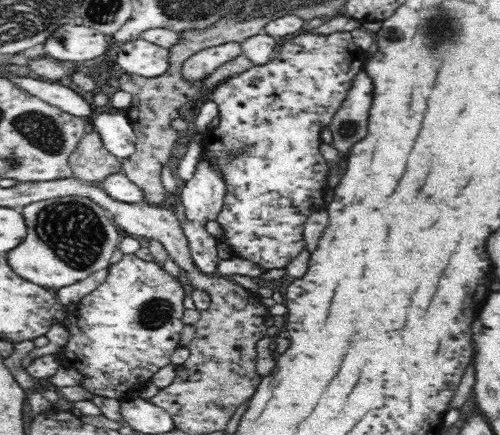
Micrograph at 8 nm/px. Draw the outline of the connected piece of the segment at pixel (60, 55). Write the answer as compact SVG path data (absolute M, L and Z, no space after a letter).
M72 23L55 30L44 43L46 54L59 61L88 62L102 56L109 44L106 35L88 26L76 26Z

